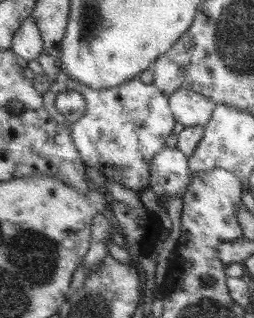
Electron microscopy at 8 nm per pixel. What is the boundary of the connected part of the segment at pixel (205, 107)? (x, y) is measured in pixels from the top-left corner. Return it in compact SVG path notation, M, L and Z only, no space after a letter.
M181 88L169 96L169 102L178 122L189 125L206 125L212 119L217 104L209 97L193 91L191 88Z

